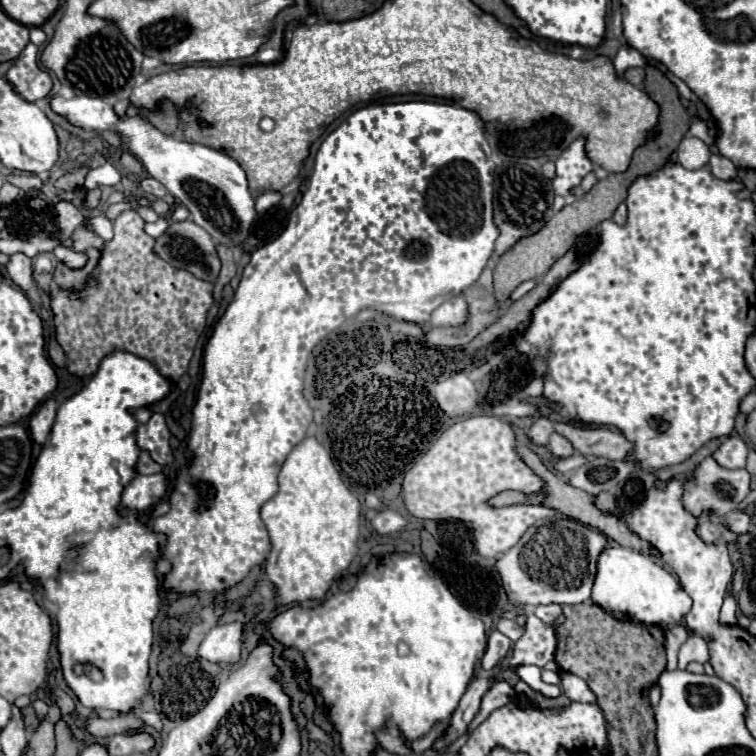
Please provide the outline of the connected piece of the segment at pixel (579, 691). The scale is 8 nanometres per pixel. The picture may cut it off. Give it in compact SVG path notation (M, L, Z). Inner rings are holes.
M563 673L561 685L563 685L565 695L571 701L579 701L579 703L595 703L597 701L595 699L595 693L587 687L587 683L581 677L573 675L573 673Z

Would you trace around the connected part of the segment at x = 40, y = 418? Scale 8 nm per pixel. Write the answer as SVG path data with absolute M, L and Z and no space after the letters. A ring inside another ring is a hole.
M47 399L39 405L39 409L33 413L31 421L29 421L29 429L31 429L31 435L37 443L45 443L49 433L51 433L51 427L55 423L55 413L57 413L57 403L55 399Z

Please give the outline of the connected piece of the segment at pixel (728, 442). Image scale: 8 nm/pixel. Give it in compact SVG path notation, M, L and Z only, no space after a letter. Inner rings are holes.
M727 437L713 453L713 459L725 469L743 469L747 459L747 445L741 437Z

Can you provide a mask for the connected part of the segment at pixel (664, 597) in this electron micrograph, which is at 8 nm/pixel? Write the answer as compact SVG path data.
M609 545L599 553L591 599L605 611L625 613L645 625L681 623L687 609L691 609L691 597L687 597L677 579L665 567L661 567L653 557L621 545Z

